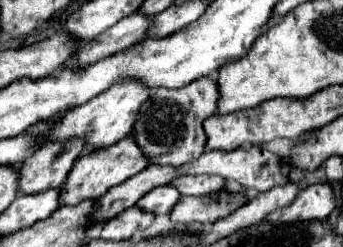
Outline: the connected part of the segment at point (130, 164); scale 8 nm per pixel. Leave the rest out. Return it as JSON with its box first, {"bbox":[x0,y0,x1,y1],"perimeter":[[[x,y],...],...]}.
{"bbox":[58,136,148,206],"perimeter":[[[130,136],[122,138],[122,142],[116,142],[114,146],[108,146],[108,150],[96,150],[94,154],[82,152],[76,158],[66,182],[60,186],[58,202],[60,206],[74,206],[82,200],[98,200],[108,188],[122,184],[124,180],[142,172],[148,164],[148,158],[138,150],[138,146],[134,146],[134,140]]]}

